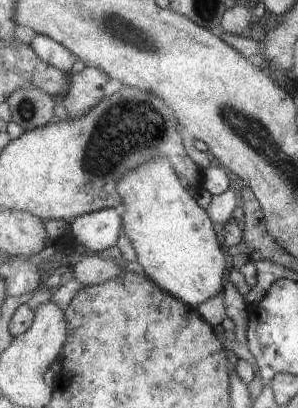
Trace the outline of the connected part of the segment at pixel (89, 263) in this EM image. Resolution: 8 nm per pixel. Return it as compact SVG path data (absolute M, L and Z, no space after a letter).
M97 255L85 257L71 270L75 273L74 279L79 281L84 288L103 284L124 271L115 261L112 265L107 265L105 259Z

